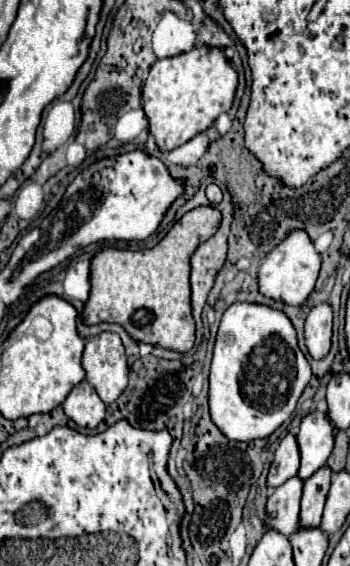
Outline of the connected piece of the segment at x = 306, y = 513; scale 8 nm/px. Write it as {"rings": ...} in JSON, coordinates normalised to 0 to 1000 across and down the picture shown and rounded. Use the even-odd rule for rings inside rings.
{"rings":[[[923,822],[894,843],[871,850],[866,882],[860,882],[860,931],[911,931],[917,906],[929,896],[929,871],[940,871],[940,850],[951,843],[951,829]]]}

